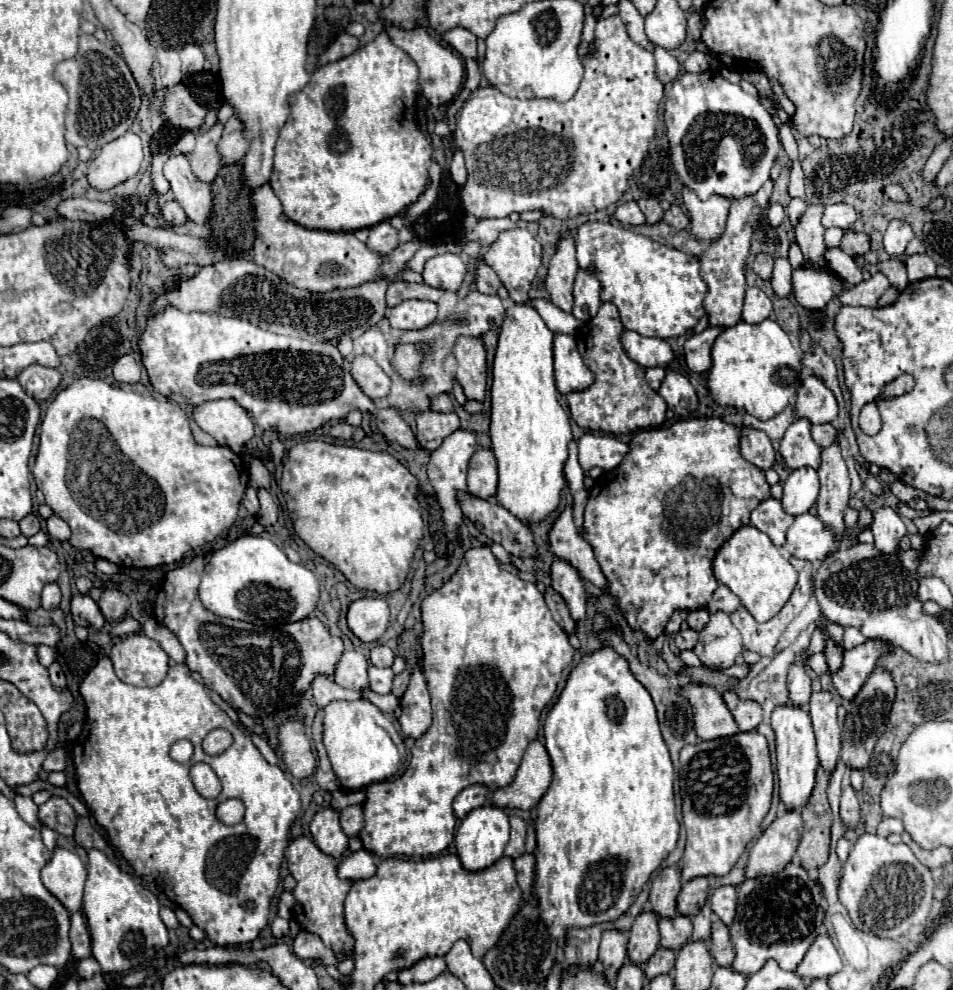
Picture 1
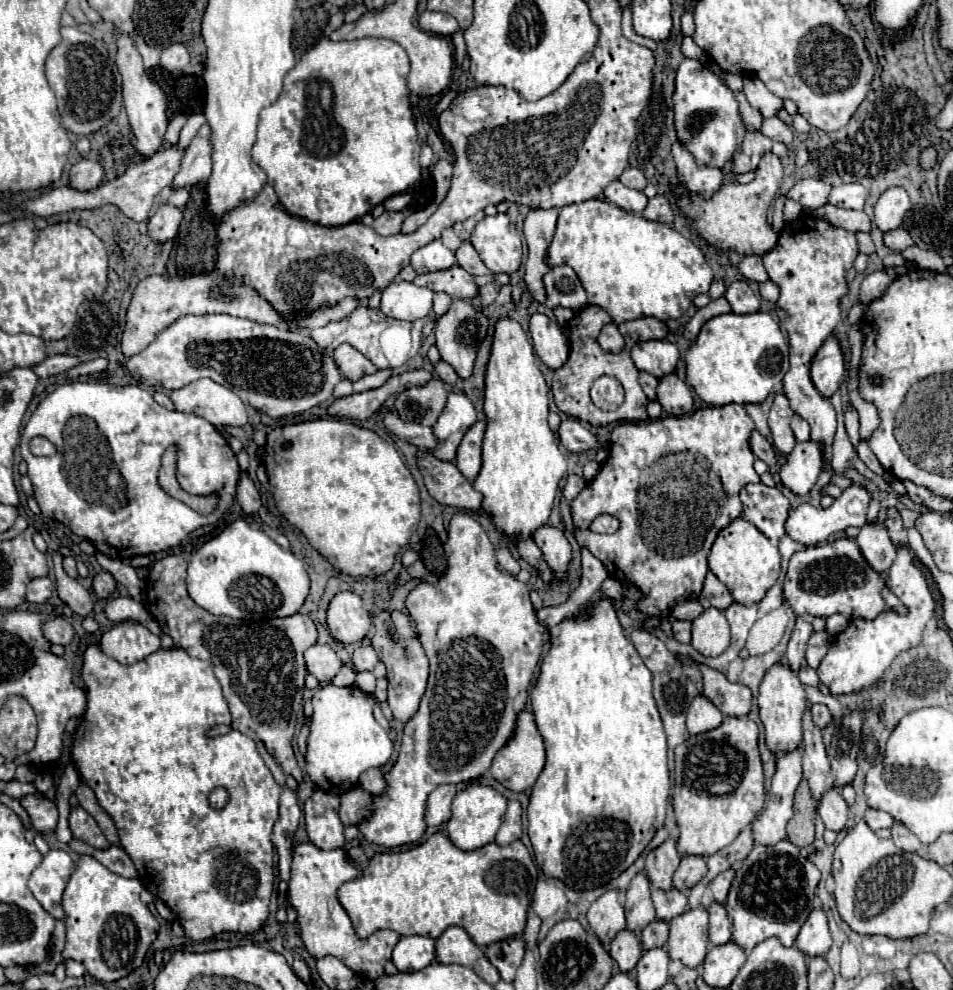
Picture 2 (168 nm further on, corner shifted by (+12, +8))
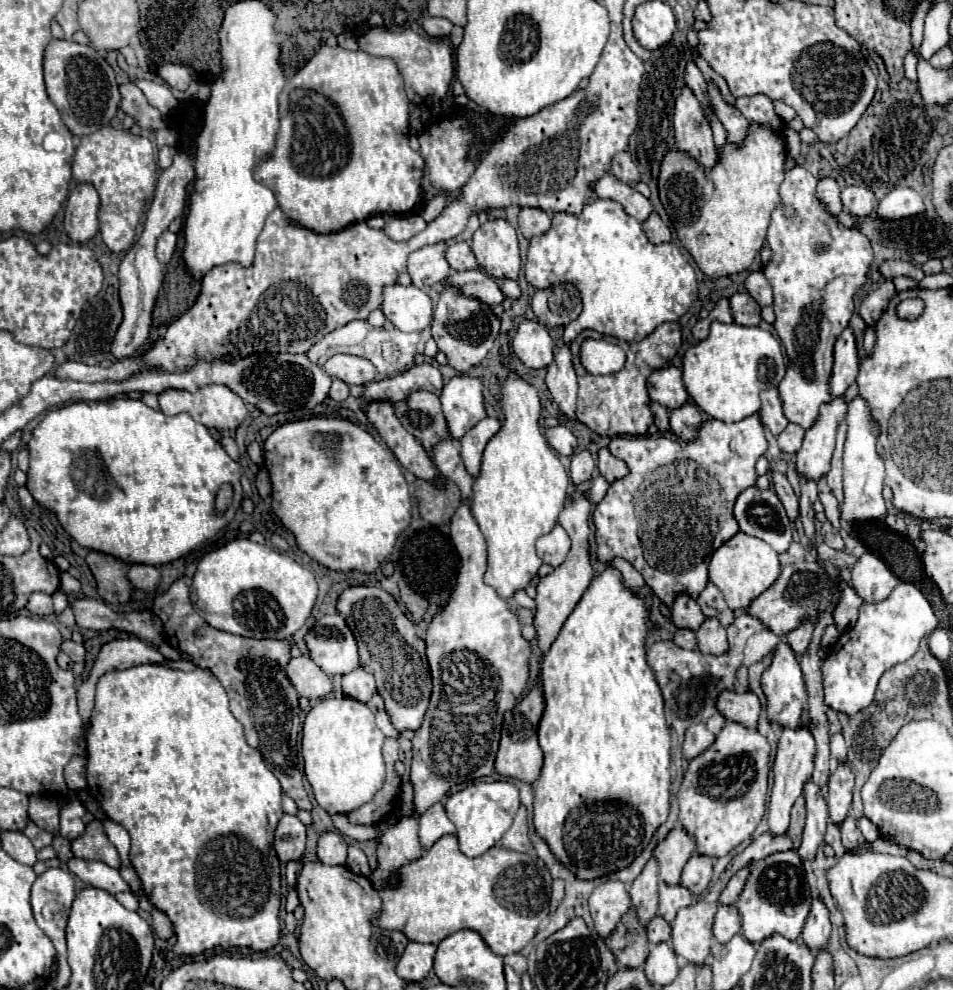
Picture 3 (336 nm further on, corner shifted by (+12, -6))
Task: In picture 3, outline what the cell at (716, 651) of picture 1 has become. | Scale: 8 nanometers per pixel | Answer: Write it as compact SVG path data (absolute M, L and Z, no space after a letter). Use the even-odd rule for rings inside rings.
M716 618L704 620L704 624L696 630L698 638L698 650L702 654L712 654L712 656L722 656L728 652L728 638L726 630L716 622Z

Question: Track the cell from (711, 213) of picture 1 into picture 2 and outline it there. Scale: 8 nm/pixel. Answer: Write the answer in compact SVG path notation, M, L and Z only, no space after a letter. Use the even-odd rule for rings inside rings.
M680 140L674 142L672 156L676 162L678 178L682 180L688 192L700 192L704 194L704 198L710 198L722 186L724 182L722 170L720 168L700 168L692 152L688 152L684 144L680 144Z

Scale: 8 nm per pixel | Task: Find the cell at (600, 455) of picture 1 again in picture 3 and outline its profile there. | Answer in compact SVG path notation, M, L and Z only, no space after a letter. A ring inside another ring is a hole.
M556 426L556 428L546 428L544 430L548 444L564 456L572 456L578 450L578 440L572 434L572 430L568 430L566 426Z

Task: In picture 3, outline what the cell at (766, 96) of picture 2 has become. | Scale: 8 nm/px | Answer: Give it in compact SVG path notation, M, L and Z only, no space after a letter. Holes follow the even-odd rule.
M780 100L774 102L774 110L776 110L776 114L780 116L780 120L782 120L784 124L788 124L788 122L796 116L796 112L794 112L790 106L786 106L784 102L780 102Z

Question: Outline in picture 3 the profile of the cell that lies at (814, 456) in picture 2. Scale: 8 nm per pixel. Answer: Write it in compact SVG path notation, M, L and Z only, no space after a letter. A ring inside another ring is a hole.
M834 398L830 404L824 404L820 418L812 428L806 430L802 448L796 452L796 472L808 482L818 482L830 470L830 458L834 452L836 426L846 416L848 408L844 398Z

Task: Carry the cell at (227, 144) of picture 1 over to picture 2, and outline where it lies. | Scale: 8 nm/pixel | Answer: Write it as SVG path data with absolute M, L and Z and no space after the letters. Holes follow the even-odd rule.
M202 124L198 134L192 138L190 146L184 150L182 162L180 162L180 172L172 180L172 188L192 188L198 182L208 180L212 172L212 156L210 156L210 126Z

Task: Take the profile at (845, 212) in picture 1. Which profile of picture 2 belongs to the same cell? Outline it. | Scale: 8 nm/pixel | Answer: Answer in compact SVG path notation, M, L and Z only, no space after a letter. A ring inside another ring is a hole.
M854 182L854 184L842 184L842 186L832 188L828 202L834 206L840 206L840 208L862 210L868 196L870 196L870 192L862 184Z

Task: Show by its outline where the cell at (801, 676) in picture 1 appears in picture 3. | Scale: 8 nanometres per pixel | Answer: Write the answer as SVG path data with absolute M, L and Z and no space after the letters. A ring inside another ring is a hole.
M804 622L804 626L800 626L800 628L786 634L786 642L794 650L796 656L802 656L808 650L808 644L812 640L812 630L814 630L814 624Z

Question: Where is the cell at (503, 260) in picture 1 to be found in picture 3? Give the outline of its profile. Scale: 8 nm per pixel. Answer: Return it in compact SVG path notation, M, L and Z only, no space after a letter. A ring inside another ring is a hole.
M506 220L482 224L472 240L478 264L496 280L516 280L520 272L520 250L516 230Z

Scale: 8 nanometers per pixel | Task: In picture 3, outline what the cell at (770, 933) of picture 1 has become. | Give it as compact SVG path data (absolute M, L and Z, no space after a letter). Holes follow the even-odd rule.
M794 850L776 852L754 864L746 886L736 902L742 918L742 936L752 944L760 944L774 934L780 934L788 940L798 940L810 914L810 904L812 896L802 858Z

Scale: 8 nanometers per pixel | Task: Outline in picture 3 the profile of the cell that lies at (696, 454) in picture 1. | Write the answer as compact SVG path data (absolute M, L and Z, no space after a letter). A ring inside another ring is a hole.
M756 414L734 424L708 420L690 442L658 438L666 436L612 438L608 450L628 464L630 474L610 484L604 500L592 512L592 520L596 526L596 560L602 564L610 564L614 558L628 560L642 574L644 582L660 602L672 608L676 600L676 582L690 582L690 596L698 598L708 584L708 564L712 554L740 530L732 512L734 502L742 490L756 484L754 466L766 452L768 444L762 422Z

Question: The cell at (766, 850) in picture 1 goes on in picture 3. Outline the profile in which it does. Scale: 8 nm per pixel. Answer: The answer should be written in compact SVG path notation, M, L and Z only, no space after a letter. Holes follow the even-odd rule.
M806 728L800 730L782 730L780 742L778 742L778 752L776 752L776 760L774 760L774 786L772 786L772 794L770 794L770 806L768 806L768 826L770 826L770 834L772 836L784 836L790 824L790 810L792 804L796 802L796 798L802 794L804 782L812 776L812 762L814 762L814 738Z

